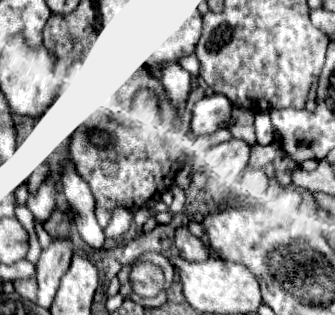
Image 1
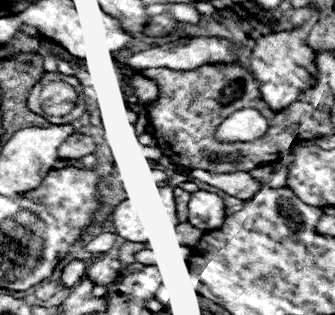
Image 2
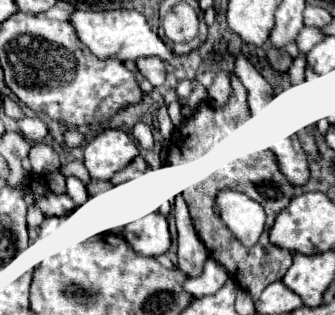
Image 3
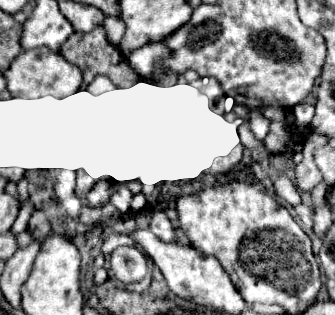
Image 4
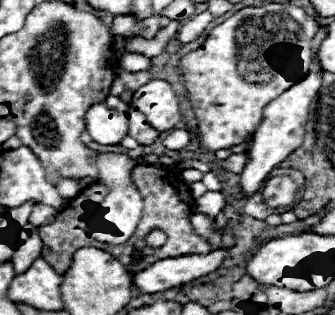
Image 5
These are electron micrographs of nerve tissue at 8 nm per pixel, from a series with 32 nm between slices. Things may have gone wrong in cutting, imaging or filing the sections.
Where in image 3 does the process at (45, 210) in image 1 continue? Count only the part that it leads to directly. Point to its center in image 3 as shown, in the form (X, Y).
(295, 73)

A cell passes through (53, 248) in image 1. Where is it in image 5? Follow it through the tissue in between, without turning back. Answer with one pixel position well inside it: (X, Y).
(288, 301)

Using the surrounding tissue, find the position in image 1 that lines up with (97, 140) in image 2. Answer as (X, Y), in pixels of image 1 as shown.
(172, 226)

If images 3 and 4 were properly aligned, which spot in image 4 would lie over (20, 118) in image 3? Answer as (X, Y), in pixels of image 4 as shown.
(295, 203)

